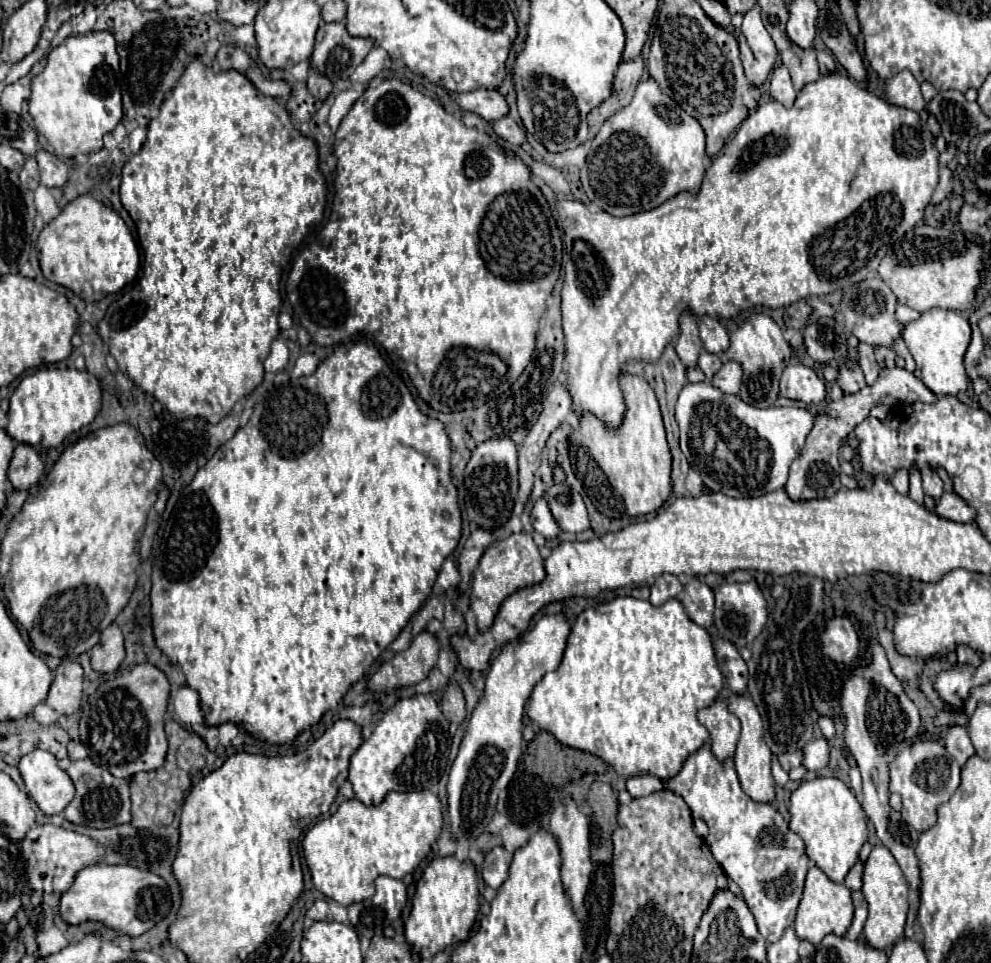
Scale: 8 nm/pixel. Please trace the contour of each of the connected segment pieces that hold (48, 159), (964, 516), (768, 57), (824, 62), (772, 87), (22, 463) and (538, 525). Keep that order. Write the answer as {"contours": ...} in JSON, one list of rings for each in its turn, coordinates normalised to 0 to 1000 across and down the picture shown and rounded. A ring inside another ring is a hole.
{"contours":[[[[45,156],[37,158],[37,168],[41,177],[41,191],[47,195],[64,195],[68,191],[68,170],[60,166],[55,160]]],[[[954,511],[948,519],[943,519],[941,532],[948,538],[956,538],[962,542],[980,542],[984,538],[982,528],[978,528],[964,511]]],[[[760,8],[750,17],[748,39],[744,44],[756,85],[768,89],[784,64],[784,52],[776,33],[768,25],[766,8]]],[[[824,54],[824,64],[826,64],[826,73],[828,73],[830,79],[843,75],[843,62],[841,62],[839,56],[835,56],[835,54]]],[[[784,69],[778,77],[778,83],[776,83],[776,98],[778,102],[782,102],[784,106],[788,106],[792,112],[798,112],[800,106],[802,106],[802,91],[800,91],[800,85],[798,85],[798,79],[796,79],[796,73],[792,69]]],[[[19,461],[15,465],[13,478],[9,482],[9,501],[15,509],[29,509],[37,505],[39,496],[43,492],[43,480],[35,465],[29,465],[25,461]]],[[[548,517],[540,521],[540,525],[536,530],[536,538],[538,538],[540,552],[544,552],[550,561],[562,561],[566,548],[558,540],[558,534],[556,534],[556,530],[554,530],[554,525],[552,525],[552,521]]]]}

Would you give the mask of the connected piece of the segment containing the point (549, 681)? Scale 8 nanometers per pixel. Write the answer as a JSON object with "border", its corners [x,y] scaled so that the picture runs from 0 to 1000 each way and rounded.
{"border":[[[627,619],[627,621],[621,621],[613,627],[604,627],[600,631],[594,631],[582,640],[582,644],[576,652],[576,660],[572,665],[572,673],[570,673],[570,681],[566,685],[566,692],[560,698],[550,700],[548,706],[538,714],[538,721],[530,733],[530,741],[534,744],[534,748],[538,748],[544,754],[544,758],[552,758],[554,762],[558,762],[562,766],[562,771],[566,771],[574,777],[582,777],[582,779],[604,785],[606,789],[617,793],[621,798],[621,802],[629,808],[655,802],[667,810],[675,810],[687,800],[693,785],[699,783],[703,777],[707,777],[715,768],[713,756],[703,748],[703,737],[709,733],[715,733],[724,725],[728,714],[730,714],[730,702],[728,702],[728,696],[726,696],[724,685],[721,685],[717,660],[711,652],[699,648],[699,644],[693,640],[693,636],[685,623],[679,621],[679,623],[673,623],[669,629],[659,629],[655,623]]]}

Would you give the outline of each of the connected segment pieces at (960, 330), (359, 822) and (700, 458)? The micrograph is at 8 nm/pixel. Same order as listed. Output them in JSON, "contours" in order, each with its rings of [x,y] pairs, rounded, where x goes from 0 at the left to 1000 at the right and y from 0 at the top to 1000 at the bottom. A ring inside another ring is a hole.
{"contours":[[[[941,320],[933,326],[929,326],[927,332],[917,334],[911,343],[911,353],[929,384],[931,399],[941,409],[958,409],[966,411],[968,407],[974,407],[978,401],[978,390],[974,386],[974,366],[980,355],[980,339],[972,324],[960,324],[960,322],[948,322]]],[[[435,820],[423,822],[393,822],[382,837],[366,837],[362,831],[346,833],[340,843],[324,854],[320,854],[306,870],[306,887],[316,910],[316,918],[330,933],[352,941],[372,933],[372,922],[380,910],[393,910],[407,914],[415,908],[423,895],[435,885],[435,876],[443,870],[447,862],[445,831]]],[[[691,399],[685,415],[681,420],[681,434],[687,447],[687,467],[693,474],[695,482],[707,492],[709,503],[717,511],[728,511],[738,517],[764,517],[776,513],[780,509],[788,509],[792,505],[796,484],[804,476],[804,467],[812,465],[812,455],[820,444],[824,428],[816,424],[760,424],[752,420],[746,411],[732,411],[719,399]]]]}

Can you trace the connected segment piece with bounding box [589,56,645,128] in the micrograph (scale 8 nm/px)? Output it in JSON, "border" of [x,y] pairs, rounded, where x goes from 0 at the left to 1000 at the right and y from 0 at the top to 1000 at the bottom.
{"border":[[[647,58],[625,66],[625,73],[621,77],[621,89],[619,89],[621,96],[610,108],[606,108],[606,112],[602,112],[594,118],[596,133],[606,131],[617,118],[621,118],[623,114],[627,114],[629,110],[633,110],[637,106],[641,91],[645,87],[645,83],[649,81],[649,73],[651,73],[651,64]]]}

